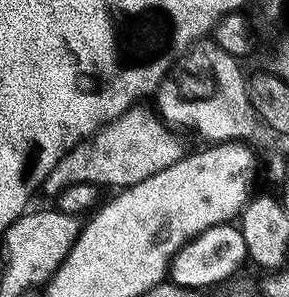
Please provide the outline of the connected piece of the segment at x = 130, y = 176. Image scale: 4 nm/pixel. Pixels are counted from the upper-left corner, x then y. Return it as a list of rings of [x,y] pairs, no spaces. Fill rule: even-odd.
[[[148,104],[131,106],[122,116],[118,116],[113,122],[107,122],[74,149],[67,150],[44,179],[42,189],[49,196],[55,196],[62,188],[83,182],[97,188],[133,186],[154,176],[154,172],[162,172],[162,168],[170,168],[170,164],[183,158],[186,147],[172,135],[175,133],[159,113],[151,105],[144,105]]]

